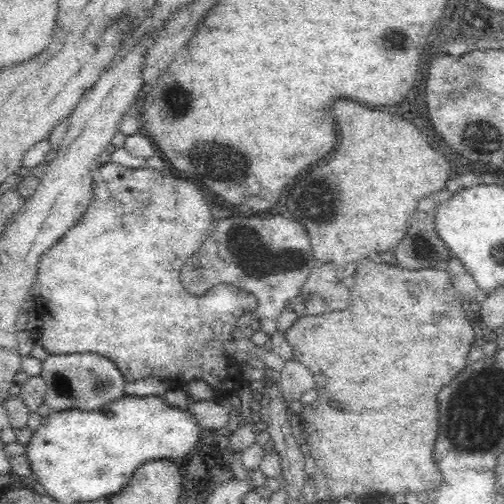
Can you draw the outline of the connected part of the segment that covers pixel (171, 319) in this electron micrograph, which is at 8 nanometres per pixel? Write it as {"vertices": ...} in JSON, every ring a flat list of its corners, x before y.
{"vertices":[[111,160,93,168,91,177,93,195,86,214,80,218,80,222,74,228,64,234,64,238,61,238,60,242,57,242,44,254,43,258,40,258,35,292,44,299,44,304,48,309,48,318,44,316,44,326,36,333,36,342,41,344,44,350,50,354,98,353,111,358,119,366,120,372,127,382,156,377,166,382,171,380,171,385,178,386,178,388,184,388,190,382,202,381,216,390,234,390,242,373,239,367,234,366,231,357,224,350,224,344,232,338,234,330,237,330,238,318,256,310,257,301,250,292,237,288,228,282,213,286,204,296,196,296,196,298,180,286,178,272,180,272,182,262,186,262,186,258,190,258,194,254,194,250,198,250,198,246,204,242,204,238,210,234,210,228,212,228,210,208,206,206,200,188,192,182,172,178,172,176,147,166,127,168]]}

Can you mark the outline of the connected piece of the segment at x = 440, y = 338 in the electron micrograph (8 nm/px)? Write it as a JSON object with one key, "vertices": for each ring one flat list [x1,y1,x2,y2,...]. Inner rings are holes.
{"vertices":[[362,262,362,264,358,265,354,274,354,278,356,280,356,284,352,286,352,304,350,304,346,310,340,310,340,312,332,311,330,314,326,312,326,314,298,317,292,321,292,326,289,326,288,330,286,330,284,333,286,341,291,346,291,353,293,358,298,362,301,362,308,369,308,372,310,372,312,375,312,380,314,380,314,392,316,392,316,398,312,398,312,402,308,402,308,404,304,405,302,412,298,414,298,419,300,426,305,433,305,442,308,444,308,448,310,450,310,458,314,461,316,467,312,480,313,486,315,487,315,496,316,498,322,500,324,498,327,499,332,497,339,499,350,496,352,492,356,494,364,493,367,498,376,495,376,492,386,493,389,496,404,492,414,492,418,495,434,493,436,488,440,486,440,483,443,479,442,471,440,470,438,463,436,463,436,457,434,454,436,436,438,436,438,422,440,422,440,414,438,414,438,406,440,406,440,402,438,402,438,394,442,392,442,388,444,388,444,386,448,386,448,384,450,384,450,382,452,382,452,380,454,380,454,378,456,378,456,376,458,376,458,374,460,374,460,372,466,368,468,352,472,350,472,346,475,346,475,332,472,329,470,320,465,314,462,302,459,298,456,298,456,292,454,292,454,285,452,284,452,276,446,272,446,270,418,270,418,272,408,272,408,270,400,270,400,268,390,268,390,266,386,266,386,264]]}

